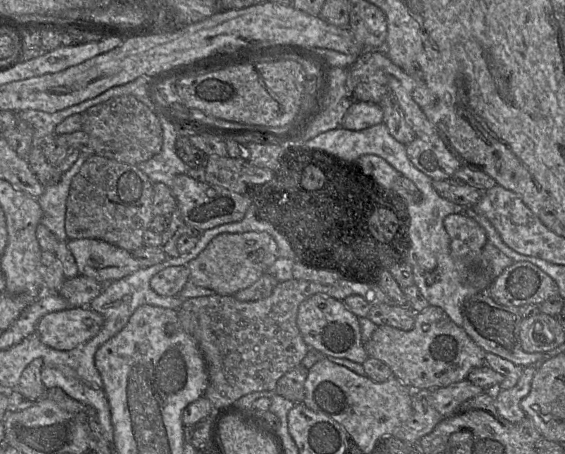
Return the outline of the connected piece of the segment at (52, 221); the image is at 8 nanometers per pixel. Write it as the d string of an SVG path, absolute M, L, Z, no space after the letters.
M80 152L72 167L62 174L61 180L55 185L44 187L44 192L37 198L43 210L41 223L56 236L58 241L69 240L65 231L66 201L73 177L89 156L91 155Z

